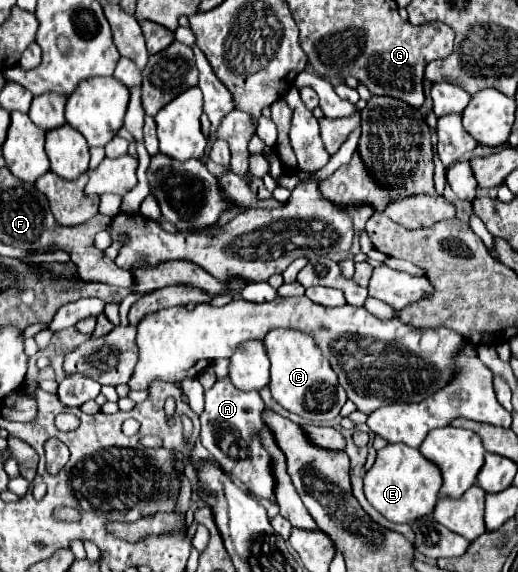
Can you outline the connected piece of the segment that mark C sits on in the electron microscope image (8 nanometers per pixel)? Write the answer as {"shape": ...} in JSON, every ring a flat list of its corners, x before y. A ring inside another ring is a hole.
{"shape":[[273,329,271,333,267,333,263,343,271,361,269,389,273,399,287,411,307,419,309,423,323,425,335,419,341,407,345,405,347,395,345,389,339,385,331,365,325,361,323,353,315,345,315,341,309,335,295,329]]}

